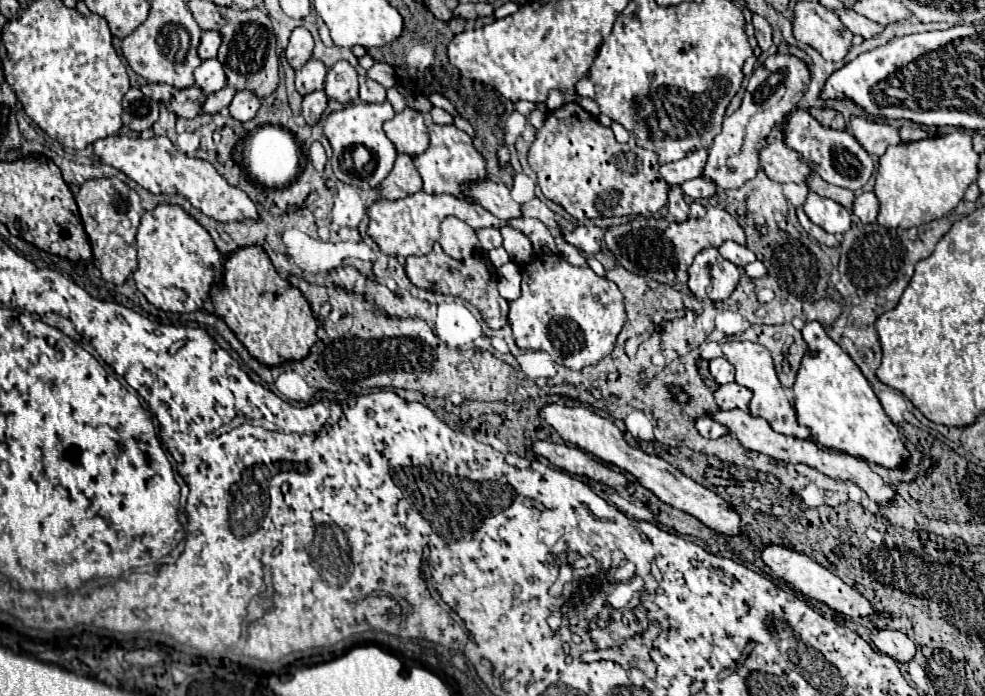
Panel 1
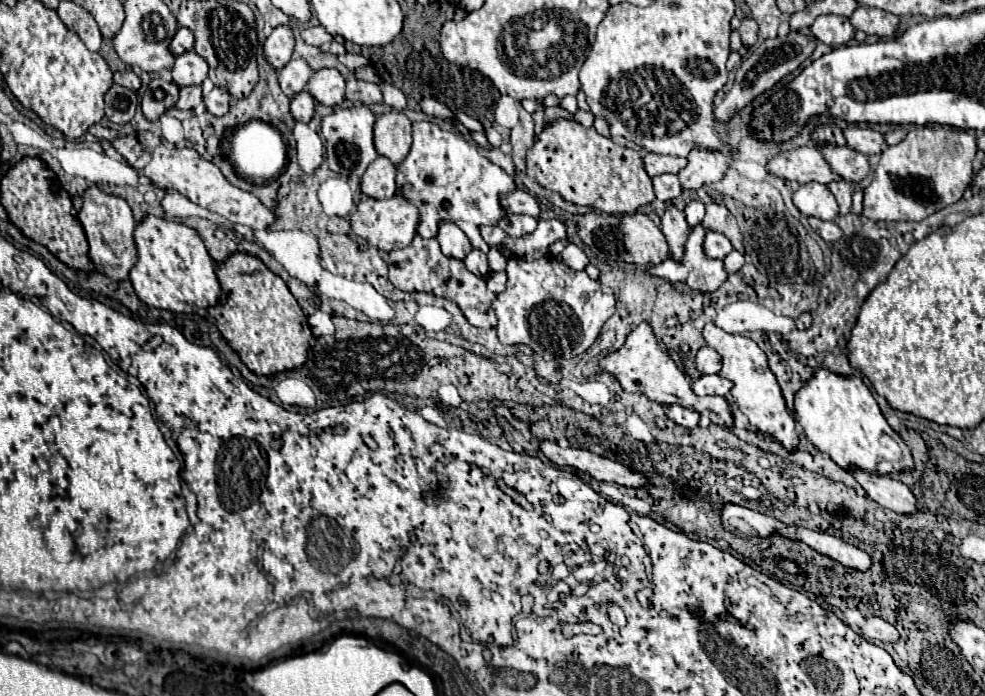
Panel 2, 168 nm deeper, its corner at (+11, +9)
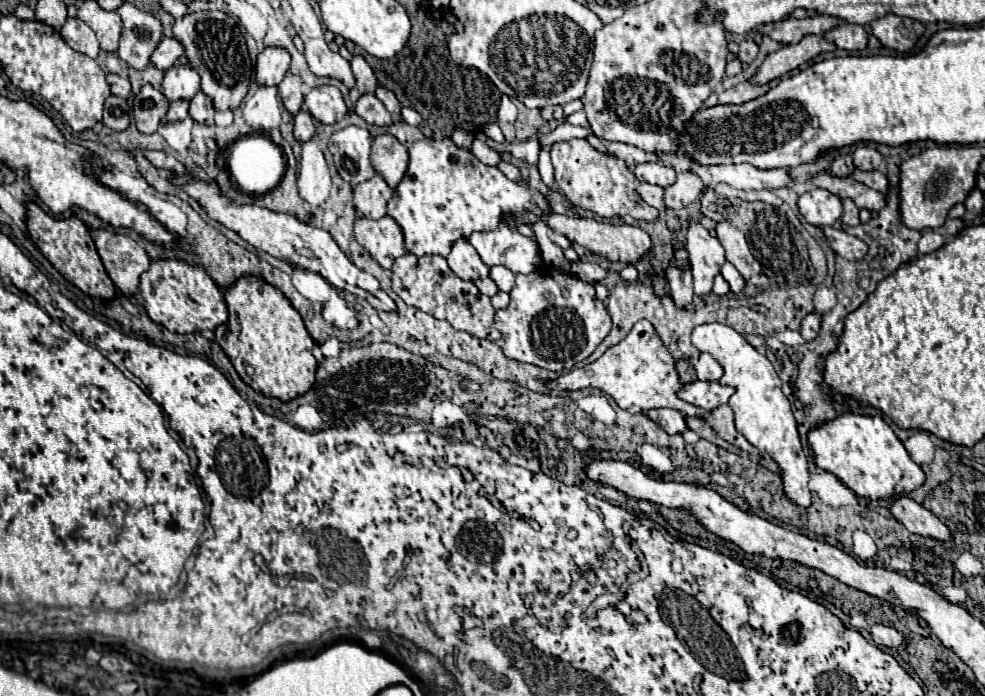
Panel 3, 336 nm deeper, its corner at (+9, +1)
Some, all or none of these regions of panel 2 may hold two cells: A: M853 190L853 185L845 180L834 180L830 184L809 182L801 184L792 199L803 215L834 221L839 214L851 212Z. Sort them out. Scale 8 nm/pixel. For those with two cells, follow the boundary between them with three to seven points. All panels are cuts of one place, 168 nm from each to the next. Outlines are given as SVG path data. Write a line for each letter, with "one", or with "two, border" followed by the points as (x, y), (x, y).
A: two, border (826, 184), (825, 186), (834, 197), (840, 213)

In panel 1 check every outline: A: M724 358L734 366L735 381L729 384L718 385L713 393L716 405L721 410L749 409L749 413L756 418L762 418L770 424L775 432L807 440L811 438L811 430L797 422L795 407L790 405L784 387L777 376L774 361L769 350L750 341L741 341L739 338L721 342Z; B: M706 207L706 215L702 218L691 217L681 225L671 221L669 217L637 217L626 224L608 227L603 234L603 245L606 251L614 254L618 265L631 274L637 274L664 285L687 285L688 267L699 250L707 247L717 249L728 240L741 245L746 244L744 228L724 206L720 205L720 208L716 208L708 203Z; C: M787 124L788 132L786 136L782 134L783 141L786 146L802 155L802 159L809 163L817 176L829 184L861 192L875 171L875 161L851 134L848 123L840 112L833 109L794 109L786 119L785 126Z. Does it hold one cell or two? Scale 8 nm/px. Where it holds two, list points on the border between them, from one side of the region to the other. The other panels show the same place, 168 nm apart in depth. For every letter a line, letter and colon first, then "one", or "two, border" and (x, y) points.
A: two, border (734, 381), (745, 386), (751, 392), (747, 407)
B: one
C: two, border (809, 111), (822, 125), (832, 129), (848, 131)

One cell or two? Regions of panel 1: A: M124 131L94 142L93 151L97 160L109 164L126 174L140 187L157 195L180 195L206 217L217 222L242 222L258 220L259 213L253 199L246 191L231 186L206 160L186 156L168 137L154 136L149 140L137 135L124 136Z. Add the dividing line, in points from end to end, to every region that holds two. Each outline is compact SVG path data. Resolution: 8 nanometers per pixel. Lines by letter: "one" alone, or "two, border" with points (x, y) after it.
A: one

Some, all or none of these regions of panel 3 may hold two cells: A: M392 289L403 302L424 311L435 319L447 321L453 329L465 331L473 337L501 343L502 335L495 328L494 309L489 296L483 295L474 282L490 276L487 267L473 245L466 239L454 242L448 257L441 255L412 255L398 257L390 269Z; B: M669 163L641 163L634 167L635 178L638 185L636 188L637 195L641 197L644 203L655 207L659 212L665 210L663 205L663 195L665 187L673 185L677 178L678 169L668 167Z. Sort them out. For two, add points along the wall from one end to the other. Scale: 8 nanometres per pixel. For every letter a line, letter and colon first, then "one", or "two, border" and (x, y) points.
A: two, border (446, 258), (448, 266), (457, 275), (462, 279), (473, 282)
B: two, border (638, 182), (646, 181), (664, 187)

